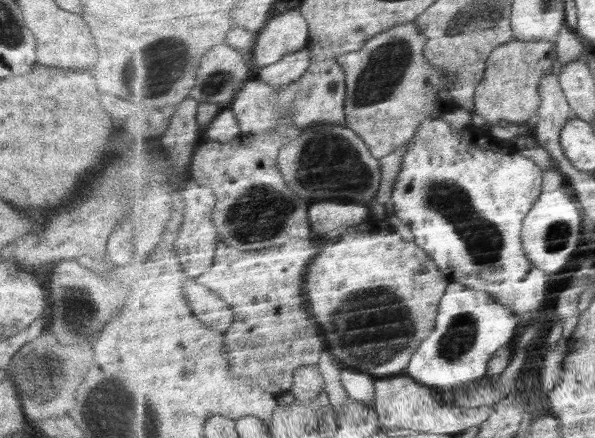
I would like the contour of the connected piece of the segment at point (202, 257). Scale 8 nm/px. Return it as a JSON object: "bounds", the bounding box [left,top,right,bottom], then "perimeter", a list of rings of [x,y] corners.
{"bounds":[176,177,220,277],"perimeter":[[[194,177],[188,180],[184,187],[180,189],[182,197],[185,199],[186,215],[182,222],[180,237],[176,240],[176,249],[180,253],[180,261],[184,261],[184,269],[190,277],[200,277],[204,273],[208,273],[214,265],[214,257],[217,254],[217,248],[220,241],[218,233],[219,228],[215,223],[215,210],[219,203],[219,198],[216,195],[213,187],[200,185]]]}

